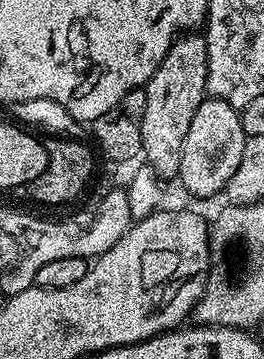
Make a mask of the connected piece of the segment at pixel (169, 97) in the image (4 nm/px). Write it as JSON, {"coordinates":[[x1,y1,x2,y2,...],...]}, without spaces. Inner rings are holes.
{"coordinates":[[185,33,169,44,167,57,155,69,155,73,144,85,147,109,143,109,141,150,148,170,155,172,162,180,169,181,176,176,179,159,183,153,183,137,191,129,191,117,195,109,207,97,207,45,201,33]]}

